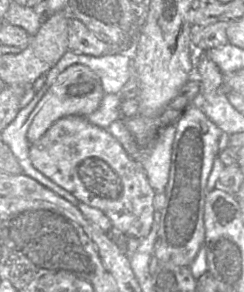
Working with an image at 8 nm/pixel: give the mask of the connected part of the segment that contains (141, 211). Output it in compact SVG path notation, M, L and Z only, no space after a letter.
M66 116L54 122L35 142L29 145L29 159L39 172L70 192L78 202L102 211L112 223L112 235L138 241L150 232L153 219L155 190L136 160L128 155L120 142L106 129L90 123L86 117Z

